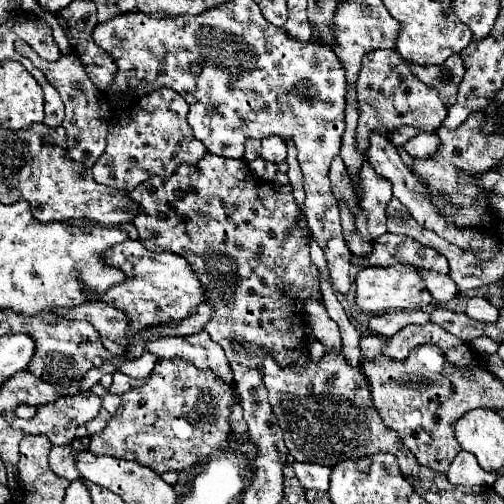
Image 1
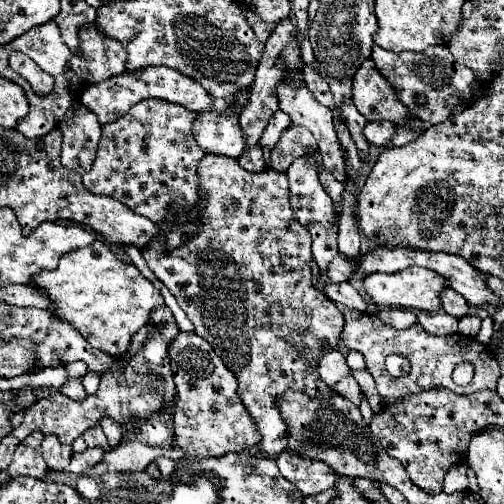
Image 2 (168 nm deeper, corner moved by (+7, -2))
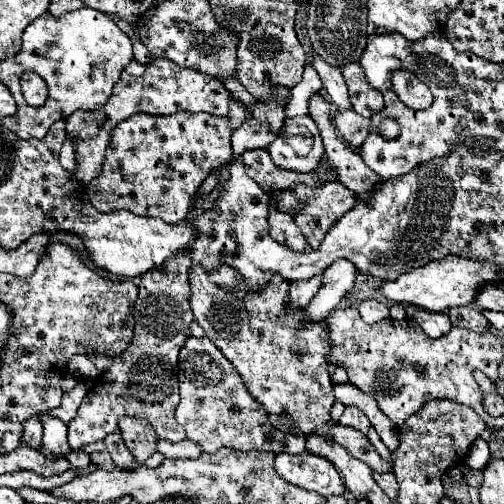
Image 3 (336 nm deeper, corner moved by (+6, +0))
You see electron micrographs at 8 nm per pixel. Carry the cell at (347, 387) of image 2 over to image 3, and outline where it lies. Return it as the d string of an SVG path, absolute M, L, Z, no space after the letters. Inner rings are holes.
M345 406L345 412L343 412L343 416L341 416L341 420L339 420L341 424L345 424L345 426L353 426L353 428L357 428L357 430L361 430L363 434L367 434L367 430L369 430L369 420L367 420L367 416L357 408L357 406Z

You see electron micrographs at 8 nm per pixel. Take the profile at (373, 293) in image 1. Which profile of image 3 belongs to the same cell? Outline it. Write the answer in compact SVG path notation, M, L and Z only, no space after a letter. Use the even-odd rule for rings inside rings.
M445 256L443 260L433 260L421 268L413 268L411 272L401 274L393 282L391 280L383 282L379 290L387 300L393 300L399 304L413 304L429 312L443 312L453 306L467 306L477 294L479 286L485 282L503 284L503 280L497 276L497 270L499 268L489 262L475 262L475 260L465 260L459 256Z

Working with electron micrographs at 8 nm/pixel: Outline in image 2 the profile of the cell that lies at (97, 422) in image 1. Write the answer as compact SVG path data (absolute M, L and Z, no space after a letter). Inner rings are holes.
M94 426L92 430L86 430L82 438L84 438L84 442L88 444L88 448L102 448L104 452L110 450L110 448L108 448L108 442L106 442L106 436L104 436L104 432L102 432L100 426Z

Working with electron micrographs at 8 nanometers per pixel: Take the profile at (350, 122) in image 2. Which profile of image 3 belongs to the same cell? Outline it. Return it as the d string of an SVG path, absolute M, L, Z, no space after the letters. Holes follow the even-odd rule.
M313 54L313 66L319 72L321 82L323 82L323 88L331 96L333 106L337 110L353 110L351 104L349 104L349 90L347 90L347 84L343 80L343 76L341 76L341 70L329 66L317 54Z

